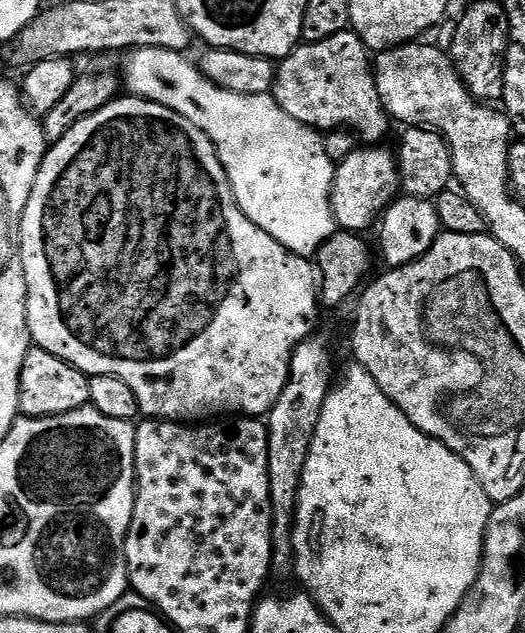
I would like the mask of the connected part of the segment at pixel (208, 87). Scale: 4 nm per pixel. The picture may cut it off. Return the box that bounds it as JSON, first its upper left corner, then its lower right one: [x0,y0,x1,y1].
[123,47,339,256]

